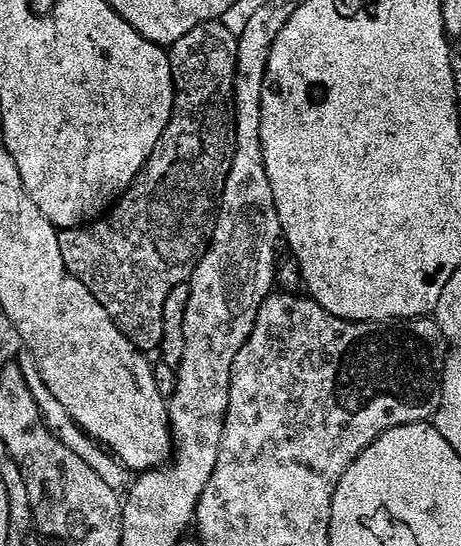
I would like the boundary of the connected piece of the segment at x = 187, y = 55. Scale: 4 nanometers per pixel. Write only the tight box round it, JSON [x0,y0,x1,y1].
[59,21,238,352]

